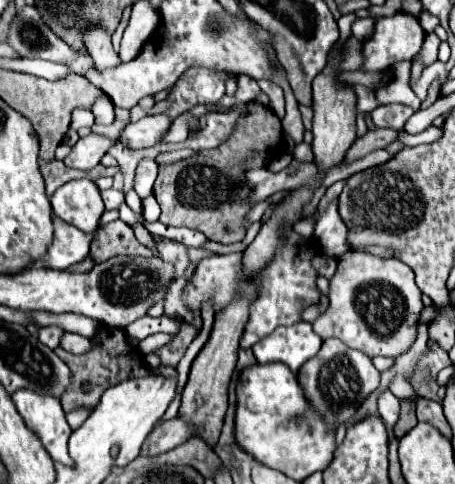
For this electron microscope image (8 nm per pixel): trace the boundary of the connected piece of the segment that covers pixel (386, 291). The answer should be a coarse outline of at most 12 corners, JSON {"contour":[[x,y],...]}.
{"contour":[[350,250],[322,340],[374,356],[414,344],[422,292],[396,258]]}

